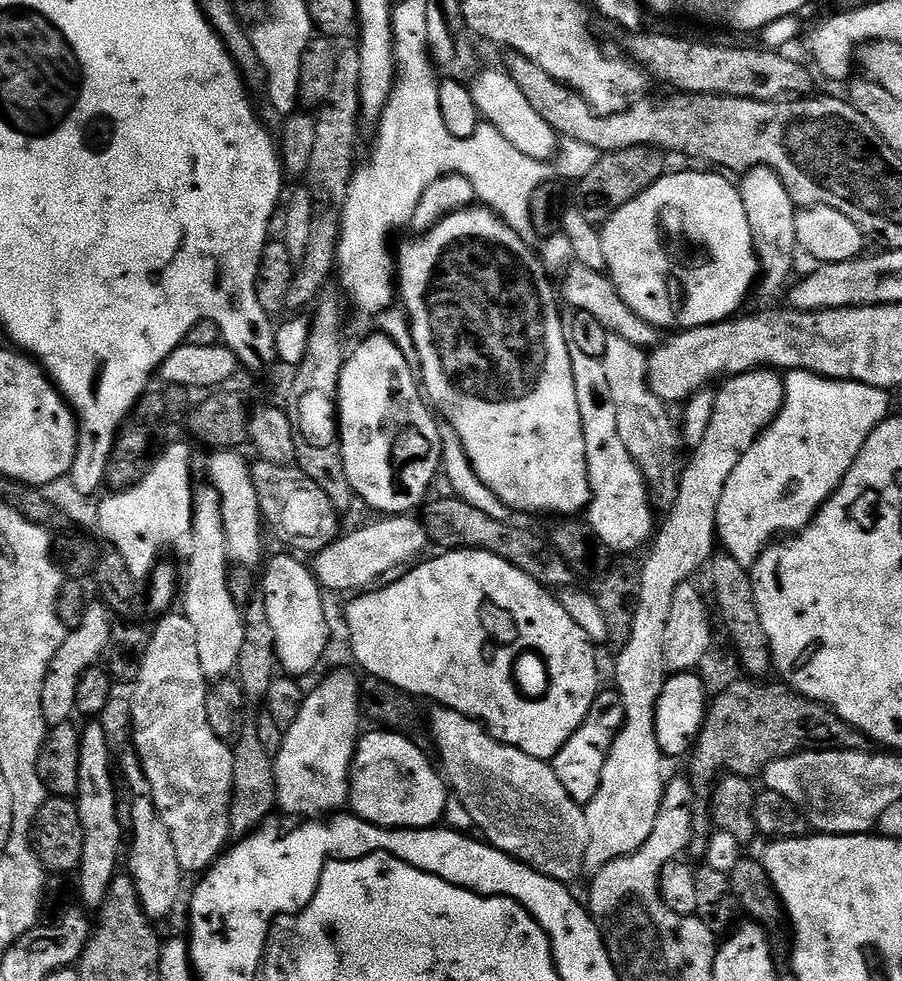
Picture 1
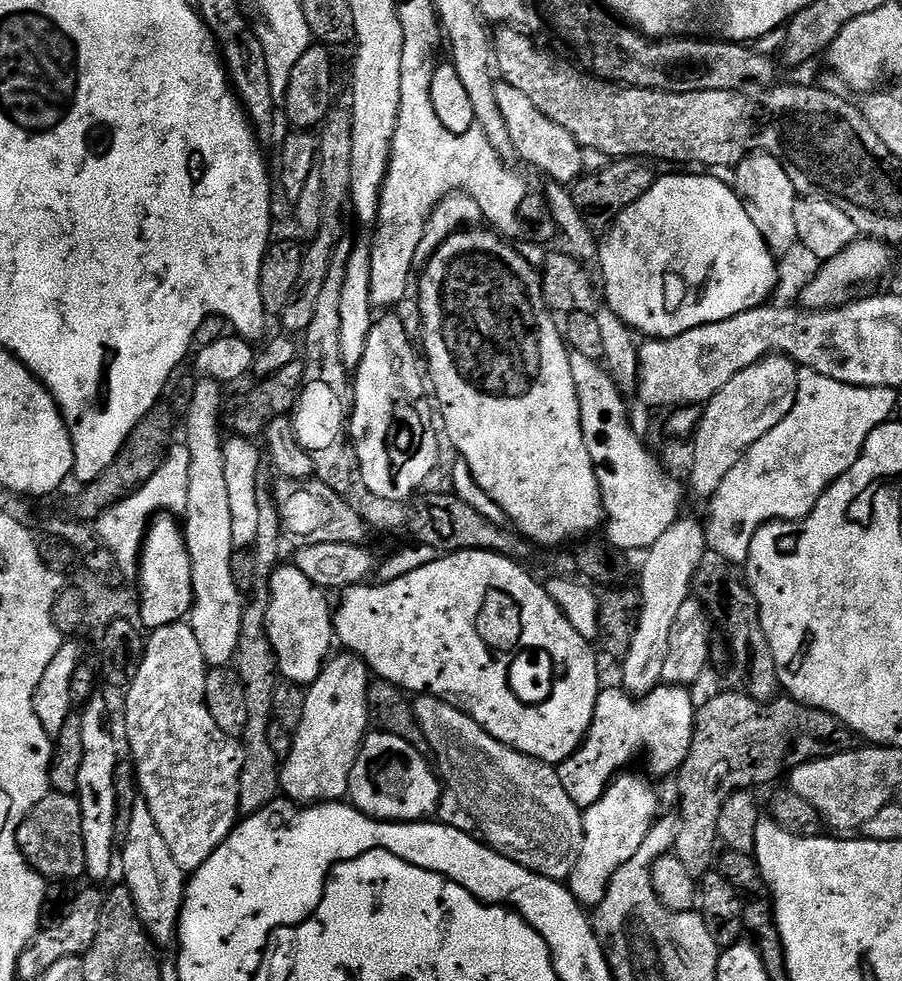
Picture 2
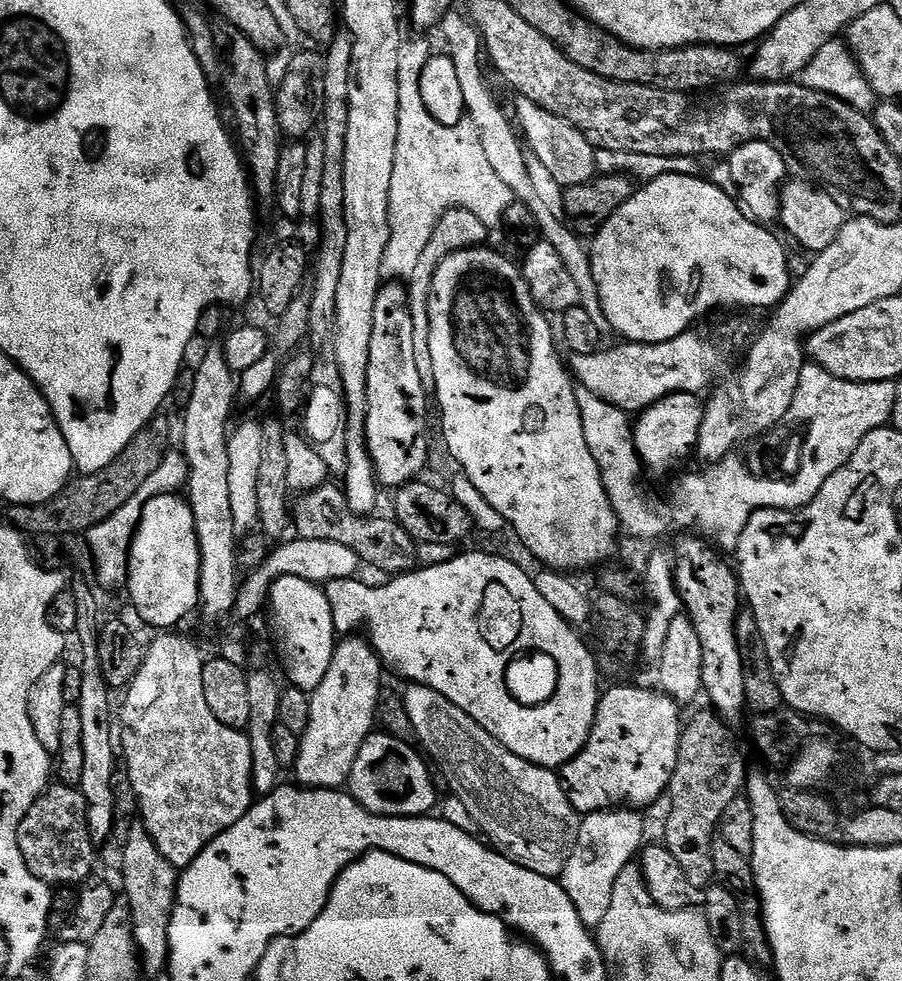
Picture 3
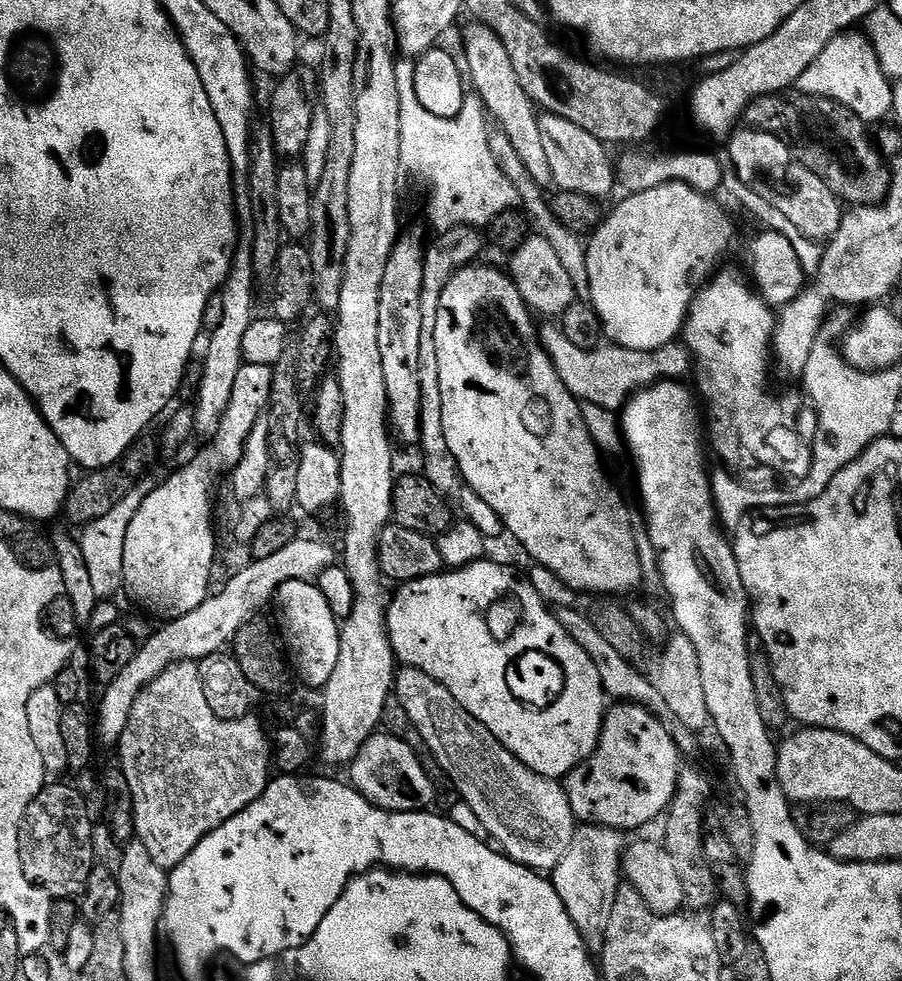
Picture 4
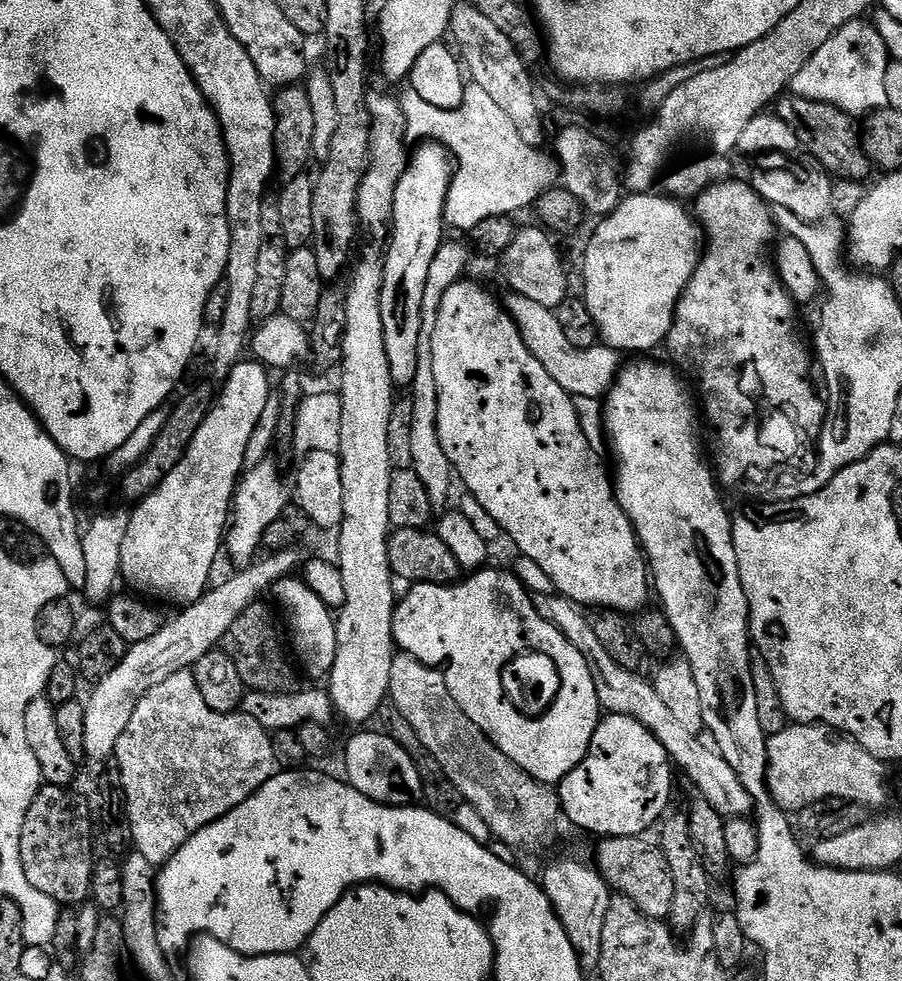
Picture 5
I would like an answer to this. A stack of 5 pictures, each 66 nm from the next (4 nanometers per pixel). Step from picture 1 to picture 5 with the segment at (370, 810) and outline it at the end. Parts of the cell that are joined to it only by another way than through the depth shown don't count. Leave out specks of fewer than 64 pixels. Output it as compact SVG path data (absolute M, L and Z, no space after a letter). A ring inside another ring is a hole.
M360 730L357 736L352 736L348 740L348 745L344 748L344 772L343 775L346 777L347 783L351 784L353 788L357 788L362 794L366 794L366 798L371 800L377 800L380 804L390 804L393 806L416 806L421 803L424 799L424 786L423 780L419 776L418 766L413 761L409 754L406 754L406 750L402 748L396 741L392 741L390 737L386 736L383 731L376 730L376 732L364 732L368 730Z

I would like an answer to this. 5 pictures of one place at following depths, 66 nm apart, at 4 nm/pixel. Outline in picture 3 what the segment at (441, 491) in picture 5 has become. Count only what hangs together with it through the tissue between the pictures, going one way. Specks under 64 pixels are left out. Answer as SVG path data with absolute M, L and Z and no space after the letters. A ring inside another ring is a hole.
M454 208L451 212L442 214L438 226L434 226L434 234L430 234L430 242L426 242L426 250L417 258L411 269L412 284L410 283L410 303L414 318L414 362L418 362L418 374L422 378L422 386L430 394L435 393L434 361L430 356L430 294L432 293L432 279L450 254L463 248L479 248L489 243L490 229L478 218L478 214L470 214L465 208Z

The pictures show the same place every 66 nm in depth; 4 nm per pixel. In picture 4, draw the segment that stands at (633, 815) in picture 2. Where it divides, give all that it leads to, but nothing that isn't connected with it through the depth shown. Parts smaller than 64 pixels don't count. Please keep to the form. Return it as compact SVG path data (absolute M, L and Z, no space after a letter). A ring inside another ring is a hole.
M581 823L576 829L570 848L562 854L562 862L553 868L550 879L554 890L558 890L558 898L562 898L562 906L566 906L566 914L574 922L578 934L584 939L584 946L589 952L596 954L604 947L606 926L610 922L610 914L614 906L614 898L622 883L622 861L626 851L625 833L614 828L604 828L600 824Z

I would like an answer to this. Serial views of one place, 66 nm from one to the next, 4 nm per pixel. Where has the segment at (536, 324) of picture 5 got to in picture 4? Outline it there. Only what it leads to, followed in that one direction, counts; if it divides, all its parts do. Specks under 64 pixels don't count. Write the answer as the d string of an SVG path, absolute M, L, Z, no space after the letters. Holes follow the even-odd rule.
M559 323L541 324L544 325L540 328L538 342L546 350L554 370L558 370L558 378L562 378L566 390L570 390L570 394L583 403L602 406L614 413L619 413L640 389L649 388L661 380L683 381L684 375L687 372L689 375L694 368L688 349L680 342L667 344L653 352L639 352L615 346L578 350L578 346L574 346L574 342L566 338Z

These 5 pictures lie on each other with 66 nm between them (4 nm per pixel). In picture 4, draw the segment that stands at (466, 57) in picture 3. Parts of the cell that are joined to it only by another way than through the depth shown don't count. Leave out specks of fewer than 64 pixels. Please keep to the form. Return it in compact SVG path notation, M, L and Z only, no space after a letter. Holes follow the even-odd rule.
M499 130L491 131L488 135L488 145L492 155L499 164L499 168L506 174L507 180L514 185L516 190L517 199L522 207L525 217L529 220L533 233L538 236L546 238L546 242L550 243L553 247L554 254L557 255L561 261L561 265L565 268L566 274L570 277L570 282L574 282L574 288L577 299L582 302L589 301L590 296L590 282L589 282L589 270L586 267L586 246L581 240L581 237L570 230L567 230L566 226L561 224L557 216L553 213L551 203L544 196L543 187L534 182L534 178L530 177L530 174L526 171L526 166L523 165L522 160L518 157L514 149L514 144L510 142L504 132Z

